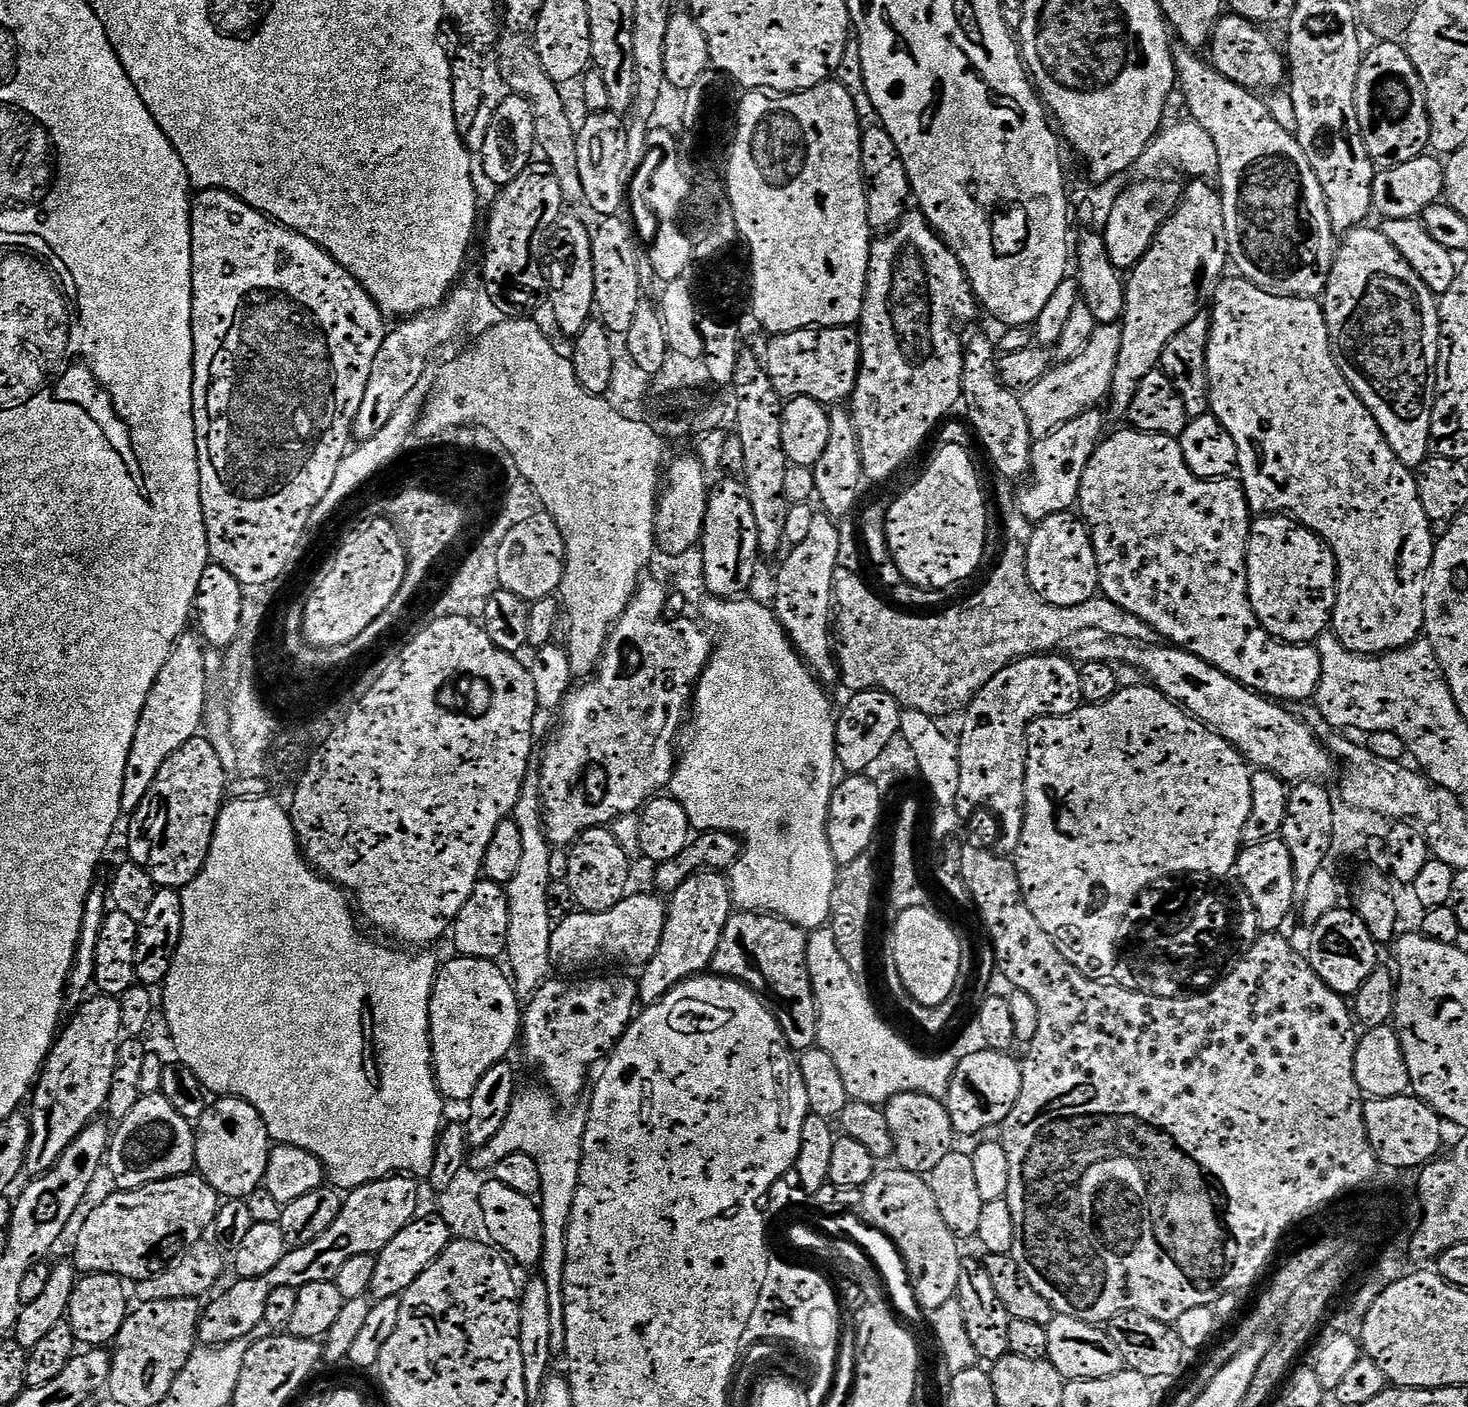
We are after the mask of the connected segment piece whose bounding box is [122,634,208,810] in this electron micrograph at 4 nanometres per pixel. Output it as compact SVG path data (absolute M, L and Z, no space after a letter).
M185 634L177 640L170 658L162 666L161 673L146 698L138 730L134 734L132 753L126 762L126 778L122 790L122 806L125 810L135 810L146 797L162 762L174 754L186 742L190 742L201 731L204 707L208 704L208 664L204 661L205 645L199 635Z

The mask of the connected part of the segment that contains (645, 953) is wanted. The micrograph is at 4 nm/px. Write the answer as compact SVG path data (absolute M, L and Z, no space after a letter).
M656 892L652 894L631 893L608 911L585 912L576 910L568 915L552 931L550 956L558 969L584 970L594 965L624 962L637 970L647 967L656 956L665 934L669 903Z

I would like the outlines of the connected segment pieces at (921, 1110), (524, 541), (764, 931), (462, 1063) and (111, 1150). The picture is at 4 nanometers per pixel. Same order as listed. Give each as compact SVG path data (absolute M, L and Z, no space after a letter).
M903 1092L883 1105L890 1134L894 1134L894 1160L908 1172L930 1174L942 1158L954 1151L954 1133L948 1107L938 1096L927 1096L922 1092Z
M542 511L513 529L507 534L506 540L507 543L504 544L498 556L500 587L518 594L518 598L529 602L546 599L548 596L559 593L560 583L564 578L566 549L564 535L556 525L556 520Z
M737 911L729 915L724 926L724 937L720 940L718 959L714 964L717 973L736 974L740 968L740 948L756 963L761 978L772 987L773 994L782 1003L788 1004L784 1008L784 1013L779 1013L778 1019L789 1048L797 1053L817 1047L816 1035L820 1021L820 1011L816 1009L816 995L812 989L806 958L808 938L809 933L805 929L799 928L797 924L791 924L782 916Z
M460 956L455 958L448 965L443 965L442 971L436 977L436 989L432 994L432 1009L430 1010L430 1022L432 1023L432 1050L434 1052L433 1065L435 1067L436 1083L440 1086L452 1084L452 1092L461 1102L472 1099L474 1090L481 1078L486 1075L487 1070L491 1070L488 1064L496 1067L492 1060L496 1062L496 1056L504 1052L504 1048L509 1048L508 1044L515 1049L518 1042L512 1036L520 1040L522 1036L522 1000L518 996L512 1000L516 992L508 992L508 987L513 985L508 979L505 970L503 971L499 963L494 963L491 968L487 964L468 964L470 957Z
M162 1094L141 1097L117 1125L109 1139L106 1164L114 1173L118 1191L130 1192L163 1183L169 1176L182 1176L193 1171L196 1162L196 1132L188 1120Z

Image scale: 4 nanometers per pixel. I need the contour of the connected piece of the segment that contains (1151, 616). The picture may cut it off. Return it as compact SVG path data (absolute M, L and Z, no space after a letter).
M1127 430L1128 432L1116 432L1112 437L1101 439L1100 445L1094 450L1094 454L1090 458L1090 462L1086 466L1086 474L1082 474L1082 486L1080 487L1080 498L1078 501L1078 512L1085 524L1088 526L1089 532L1092 534L1092 545L1096 551L1096 561L1100 567L1100 586L1099 591L1104 592L1104 596L1112 604L1117 604L1124 612L1129 612L1132 616L1137 616L1144 624L1149 624L1154 631L1160 636L1165 636L1169 645L1182 648L1185 652L1196 656L1200 660L1205 660L1208 664L1213 664L1216 668L1221 668L1219 671L1223 675L1234 678L1238 683L1246 685L1252 689L1253 692L1259 692L1260 695L1269 697L1277 702L1288 702L1284 700L1308 700L1311 701L1316 695L1316 688L1320 685L1320 675L1322 674L1322 662L1320 661L1320 654L1315 647L1307 644L1284 644L1281 640L1276 640L1270 633L1268 633L1262 626L1262 622L1258 622L1258 618L1254 614L1254 610L1250 606L1250 598L1248 597L1248 534L1252 531L1252 520L1248 511L1248 499L1244 493L1244 486L1236 478L1225 478L1223 480L1203 480L1198 478L1190 470L1190 466L1186 466L1186 458L1182 454L1182 446L1179 439L1174 436L1159 436L1158 434L1150 434L1149 432L1137 432L1135 430Z

